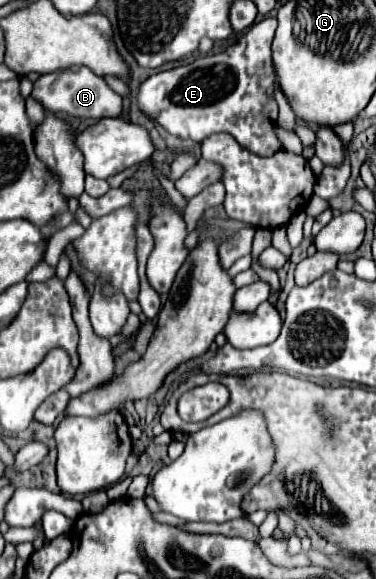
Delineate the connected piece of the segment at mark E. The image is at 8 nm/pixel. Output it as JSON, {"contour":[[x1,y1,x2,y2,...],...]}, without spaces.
{"contour":[[268,16,256,24,232,46,228,46,222,54,208,54,202,58,196,58,192,64,178,66,172,70,158,72,150,76,140,86,138,104,140,110,164,126,170,134,202,142,210,134,216,132,228,132,232,134,244,148,260,154,270,156,282,148,280,138,276,136,276,118,278,118,278,104,274,100,274,64,272,64,272,38,276,32,276,18]]}

